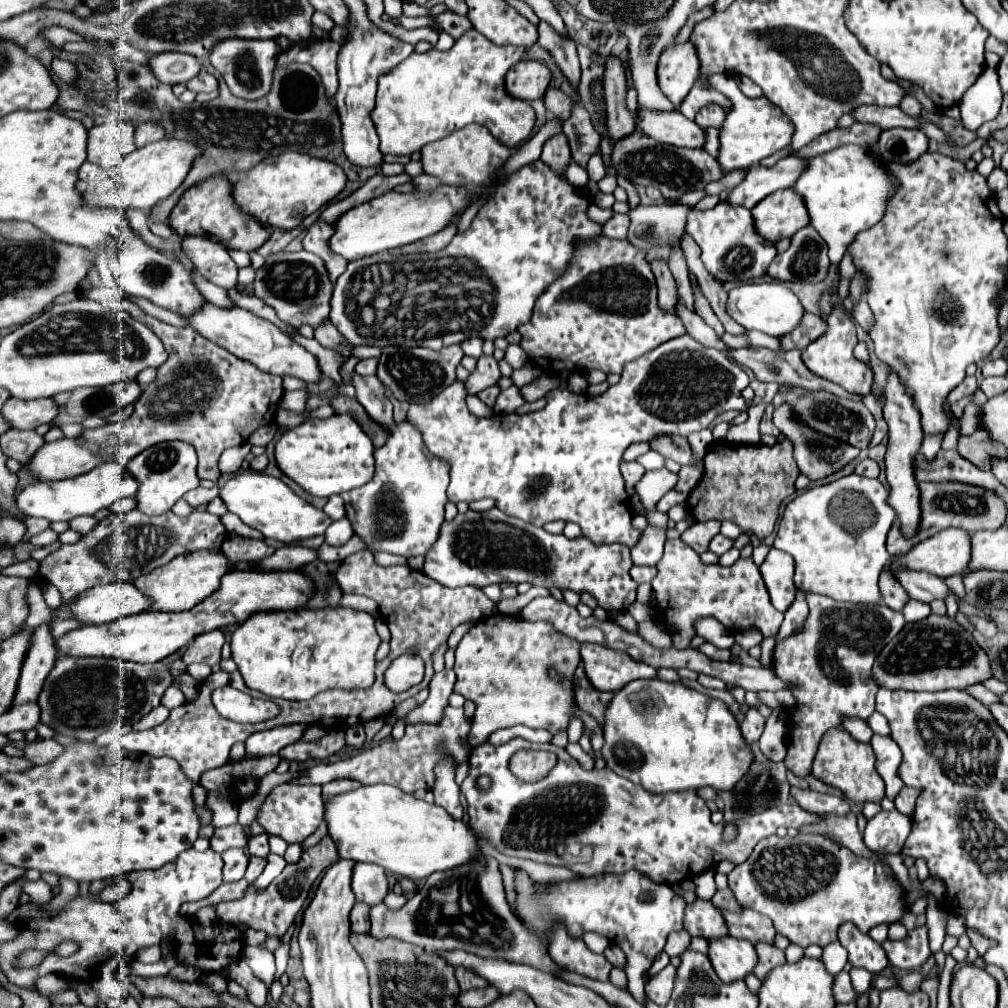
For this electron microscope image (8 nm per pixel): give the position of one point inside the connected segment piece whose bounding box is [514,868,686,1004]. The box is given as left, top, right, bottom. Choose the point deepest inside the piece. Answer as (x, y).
(631, 911)

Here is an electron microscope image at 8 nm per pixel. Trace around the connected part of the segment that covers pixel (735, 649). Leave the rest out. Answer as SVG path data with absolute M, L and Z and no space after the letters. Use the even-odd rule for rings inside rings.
M734 644L734 646L730 646L728 648L730 650L730 654L732 654L732 662L734 664L744 664L744 666L760 666L760 662L756 660L756 658L752 658L744 648L740 648L738 644Z

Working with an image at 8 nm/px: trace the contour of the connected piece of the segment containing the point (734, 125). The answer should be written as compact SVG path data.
M714 74L708 78L708 82L711 88L722 94L734 94L734 106L726 116L726 120L722 122L720 134L718 134L720 152L716 160L724 172L750 168L758 164L762 158L774 154L776 150L782 150L792 142L790 138L794 132L794 126L790 118L786 118L786 114L778 106L774 106L768 98L754 98L754 100L746 98L738 88L736 78L732 78L729 74Z

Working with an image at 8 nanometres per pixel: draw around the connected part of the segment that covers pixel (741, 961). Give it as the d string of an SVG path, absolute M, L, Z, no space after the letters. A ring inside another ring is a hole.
M732 936L712 940L708 958L720 980L726 984L744 980L748 974L754 972L754 966L758 964L754 946L748 940L738 940Z

